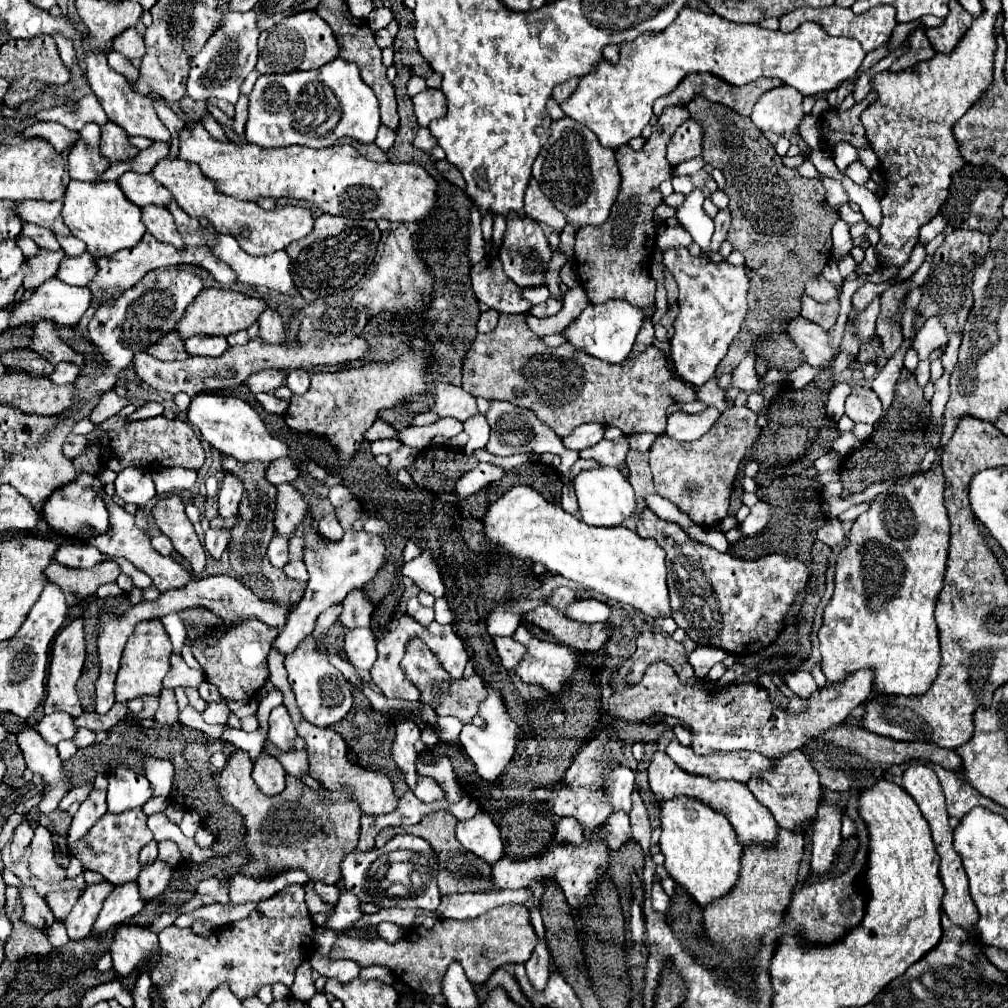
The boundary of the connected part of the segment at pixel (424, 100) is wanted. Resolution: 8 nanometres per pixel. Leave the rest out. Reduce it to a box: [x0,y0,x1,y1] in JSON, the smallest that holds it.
[412,88,448,128]

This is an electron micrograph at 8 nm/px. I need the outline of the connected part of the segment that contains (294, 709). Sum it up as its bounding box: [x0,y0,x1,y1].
[268,652,398,816]

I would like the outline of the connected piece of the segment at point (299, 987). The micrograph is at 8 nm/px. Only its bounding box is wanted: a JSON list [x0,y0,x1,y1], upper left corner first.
[290,958,316,1000]

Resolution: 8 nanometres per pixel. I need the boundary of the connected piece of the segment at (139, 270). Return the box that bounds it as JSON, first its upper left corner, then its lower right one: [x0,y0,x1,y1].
[90,234,236,300]

